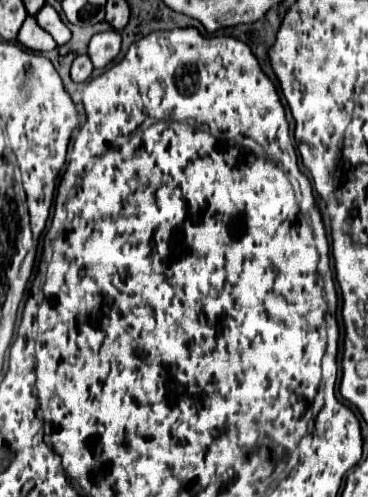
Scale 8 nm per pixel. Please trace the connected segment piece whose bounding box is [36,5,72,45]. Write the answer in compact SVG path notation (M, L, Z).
M44 5L44 7L36 13L36 19L38 19L38 23L54 37L54 41L56 41L58 45L66 45L66 43L70 41L72 33L70 33L68 25L60 19L58 11L56 11L52 5Z

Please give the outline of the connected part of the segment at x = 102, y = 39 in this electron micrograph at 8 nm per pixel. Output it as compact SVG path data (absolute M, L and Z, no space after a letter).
M118 31L96 33L90 39L90 47L88 47L88 55L90 55L94 67L104 69L106 65L110 65L120 53L120 45L122 45L122 37Z

